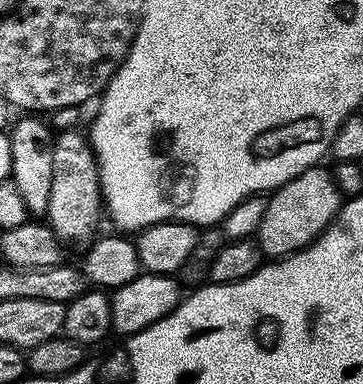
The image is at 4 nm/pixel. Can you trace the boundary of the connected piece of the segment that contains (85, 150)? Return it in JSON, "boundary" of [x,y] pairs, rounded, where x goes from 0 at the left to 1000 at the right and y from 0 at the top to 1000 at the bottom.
{"boundary":[[[212,331],[171,336],[146,359],[152,427],[140,453],[140,529],[129,529],[121,563],[135,594],[171,633],[242,630],[270,604],[264,596],[278,565],[284,576],[278,458],[267,443],[267,409],[256,401],[242,354],[218,339]]]}

